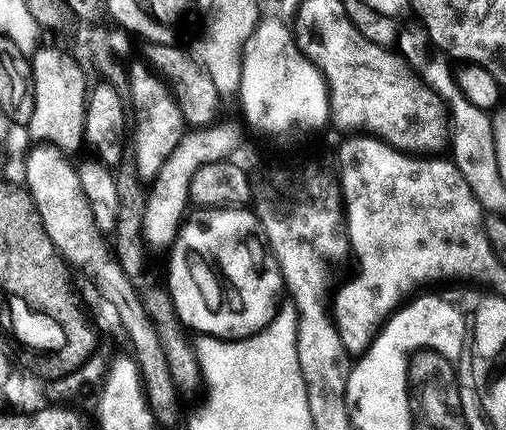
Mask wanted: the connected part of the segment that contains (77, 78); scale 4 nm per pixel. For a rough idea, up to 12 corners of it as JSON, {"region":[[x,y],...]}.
{"region":[[72,52],[32,54],[34,142],[73,155],[87,73]]}

